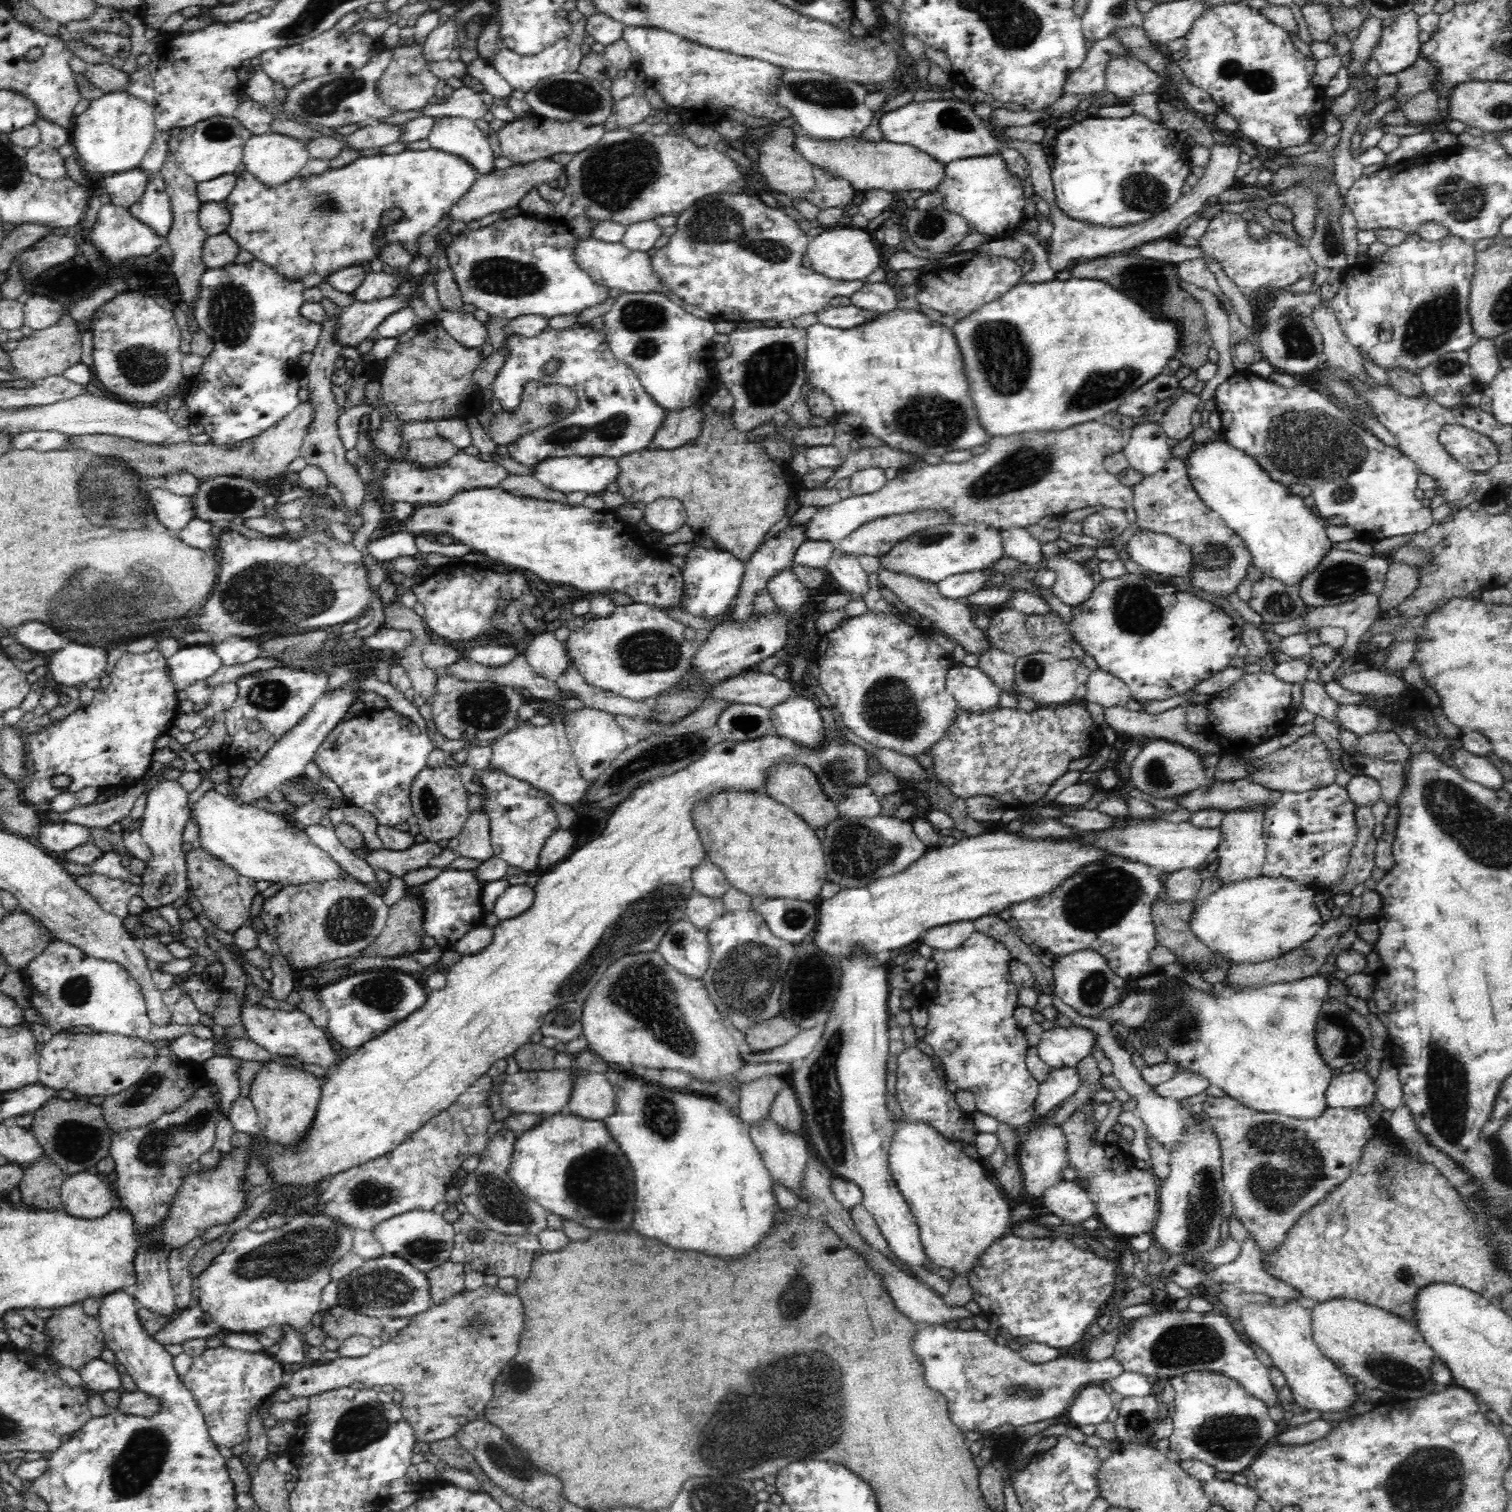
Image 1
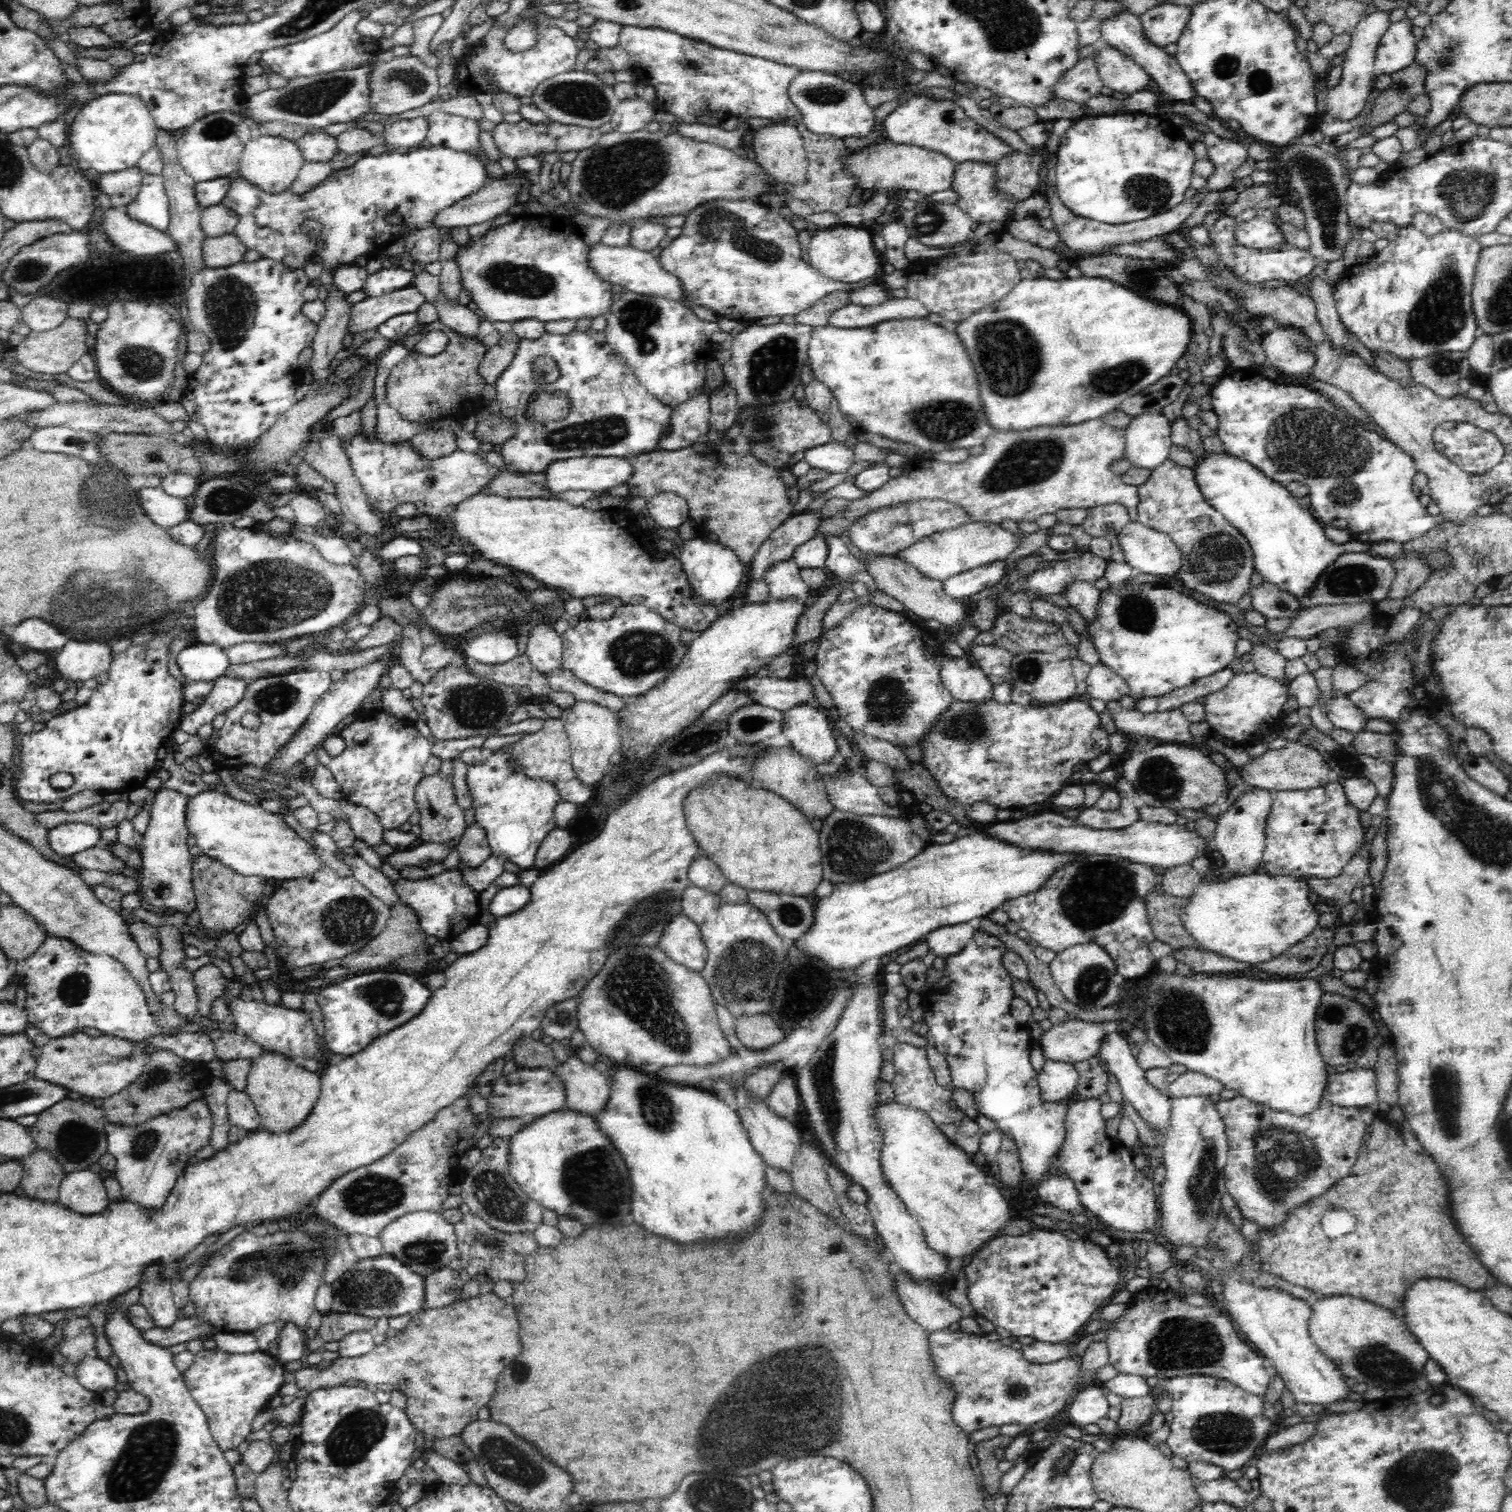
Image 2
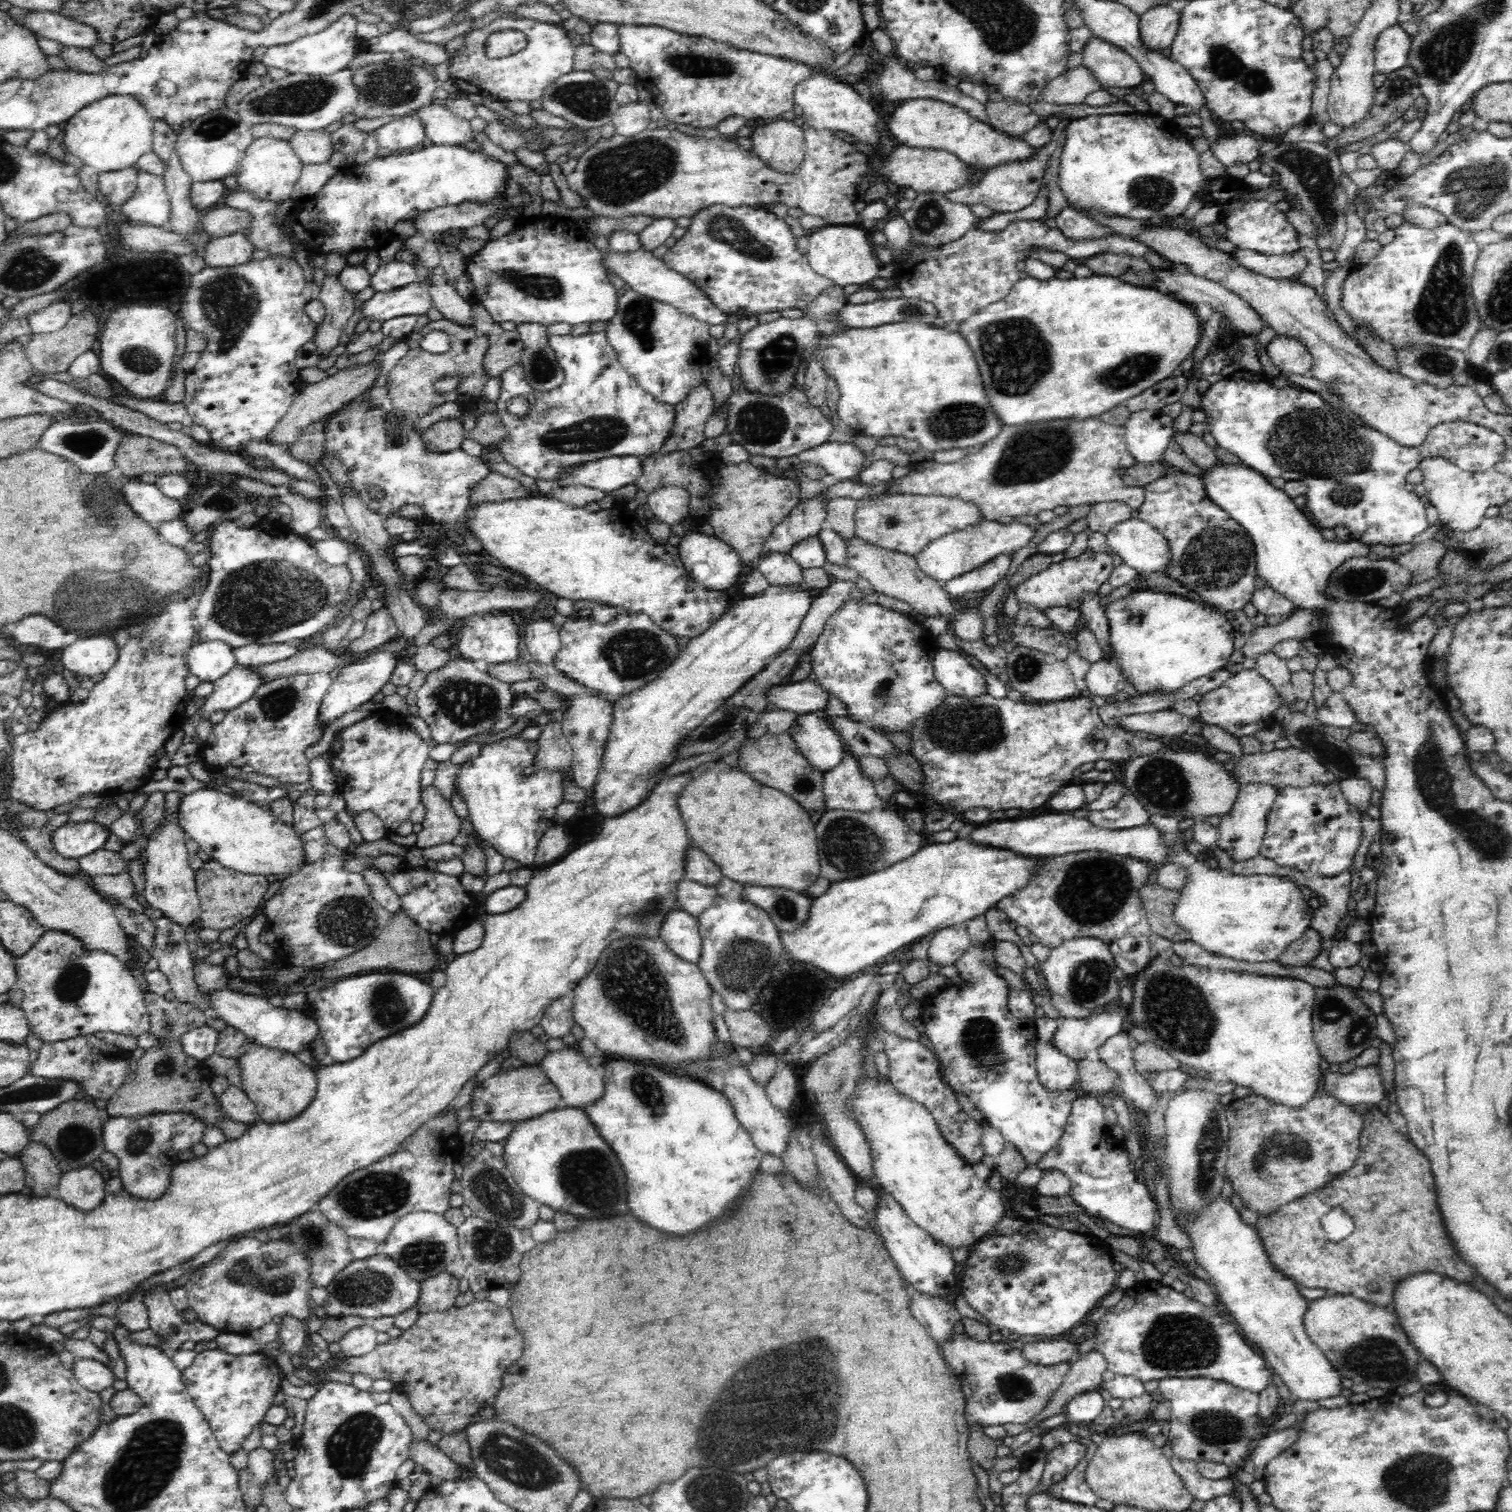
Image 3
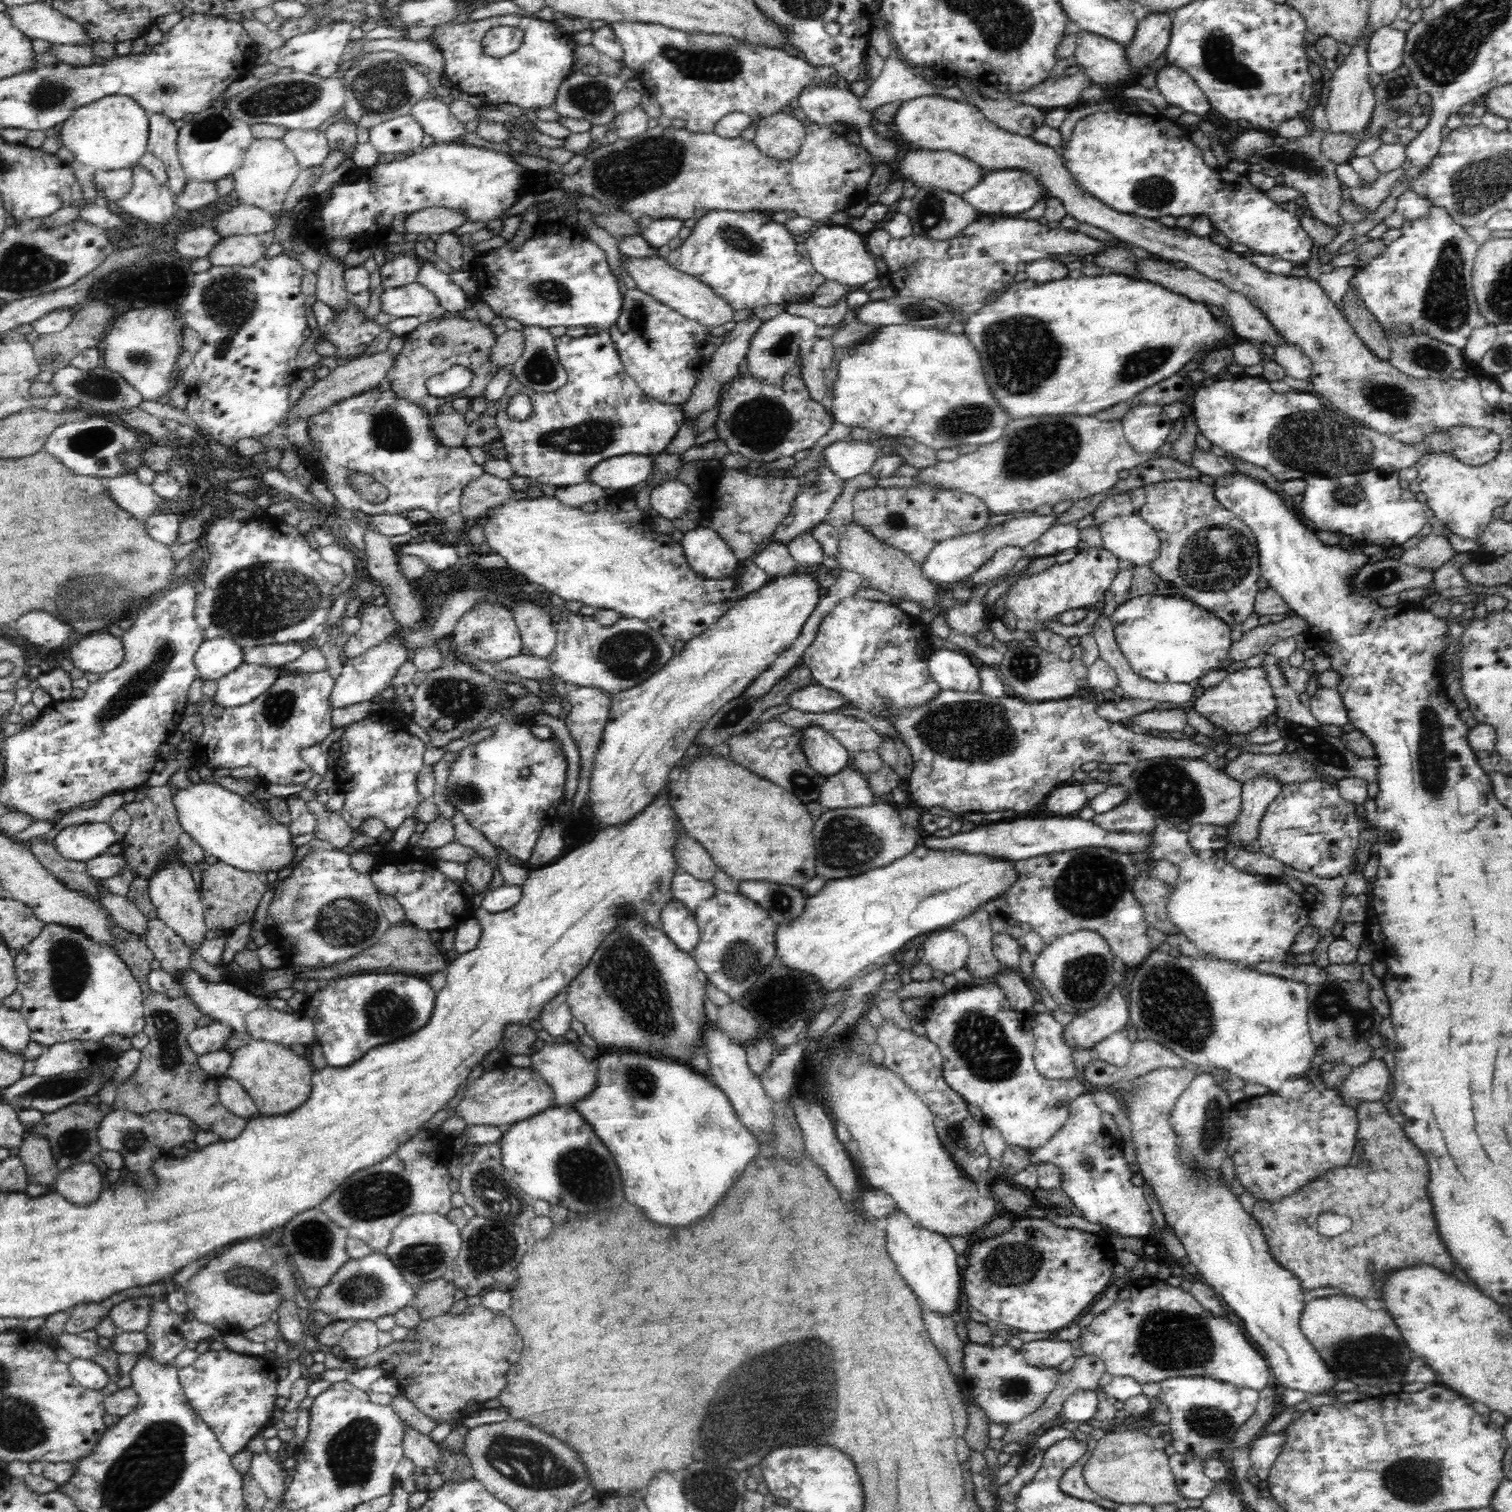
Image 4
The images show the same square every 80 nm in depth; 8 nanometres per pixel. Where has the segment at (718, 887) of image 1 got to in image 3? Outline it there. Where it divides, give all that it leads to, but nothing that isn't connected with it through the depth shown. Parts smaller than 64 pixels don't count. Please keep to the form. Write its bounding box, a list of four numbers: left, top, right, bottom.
[684,846,722,887]

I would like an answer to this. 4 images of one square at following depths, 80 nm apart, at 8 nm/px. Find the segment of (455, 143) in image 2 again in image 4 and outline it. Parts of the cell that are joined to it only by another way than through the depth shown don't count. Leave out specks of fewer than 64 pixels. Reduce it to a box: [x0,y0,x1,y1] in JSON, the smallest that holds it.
[409,93,466,143]

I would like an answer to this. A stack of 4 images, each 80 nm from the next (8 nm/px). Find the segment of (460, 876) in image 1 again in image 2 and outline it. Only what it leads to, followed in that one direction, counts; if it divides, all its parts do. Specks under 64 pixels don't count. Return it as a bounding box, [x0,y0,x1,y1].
[396,869,481,941]

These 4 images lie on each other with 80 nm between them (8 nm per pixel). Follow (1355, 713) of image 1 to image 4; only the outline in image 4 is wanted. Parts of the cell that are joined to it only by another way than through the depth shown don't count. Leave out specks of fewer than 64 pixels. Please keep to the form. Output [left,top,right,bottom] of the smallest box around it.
[1307,686,1348,727]

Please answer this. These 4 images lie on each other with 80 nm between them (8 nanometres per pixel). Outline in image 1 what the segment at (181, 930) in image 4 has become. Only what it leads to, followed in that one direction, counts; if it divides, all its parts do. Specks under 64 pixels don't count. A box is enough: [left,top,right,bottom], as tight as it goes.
[138,779,190,909]

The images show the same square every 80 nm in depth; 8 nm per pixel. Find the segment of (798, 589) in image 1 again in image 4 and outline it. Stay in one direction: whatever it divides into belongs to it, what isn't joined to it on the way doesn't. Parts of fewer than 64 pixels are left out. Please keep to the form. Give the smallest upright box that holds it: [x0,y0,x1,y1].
[754,541,800,580]

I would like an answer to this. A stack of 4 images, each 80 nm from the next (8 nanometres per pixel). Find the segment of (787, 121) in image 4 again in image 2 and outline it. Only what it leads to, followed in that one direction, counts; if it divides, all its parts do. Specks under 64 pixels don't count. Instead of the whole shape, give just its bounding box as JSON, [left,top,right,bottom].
[753,123,807,186]

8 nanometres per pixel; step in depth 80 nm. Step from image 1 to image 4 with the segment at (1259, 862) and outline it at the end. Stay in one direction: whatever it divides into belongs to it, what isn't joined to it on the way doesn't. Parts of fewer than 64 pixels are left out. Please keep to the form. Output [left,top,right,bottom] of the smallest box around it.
[1226,776,1284,850]

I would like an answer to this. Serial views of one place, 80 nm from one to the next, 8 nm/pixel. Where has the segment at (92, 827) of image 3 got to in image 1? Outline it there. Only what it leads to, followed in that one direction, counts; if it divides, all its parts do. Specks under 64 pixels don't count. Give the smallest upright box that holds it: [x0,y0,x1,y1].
[37,822,90,852]

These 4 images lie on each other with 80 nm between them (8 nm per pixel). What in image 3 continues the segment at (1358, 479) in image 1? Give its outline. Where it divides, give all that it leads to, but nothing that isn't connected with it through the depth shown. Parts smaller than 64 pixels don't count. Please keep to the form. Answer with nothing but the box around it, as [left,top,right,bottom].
[1199,368,1505,548]

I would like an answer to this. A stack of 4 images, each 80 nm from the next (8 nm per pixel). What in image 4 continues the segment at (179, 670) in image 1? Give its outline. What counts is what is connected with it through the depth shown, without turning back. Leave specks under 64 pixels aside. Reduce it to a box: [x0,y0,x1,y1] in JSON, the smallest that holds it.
[194,638,245,681]

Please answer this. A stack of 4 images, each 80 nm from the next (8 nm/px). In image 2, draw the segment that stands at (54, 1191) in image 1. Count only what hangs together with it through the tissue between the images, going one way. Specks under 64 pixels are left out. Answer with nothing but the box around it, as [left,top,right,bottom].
[20,1149,66,1202]

